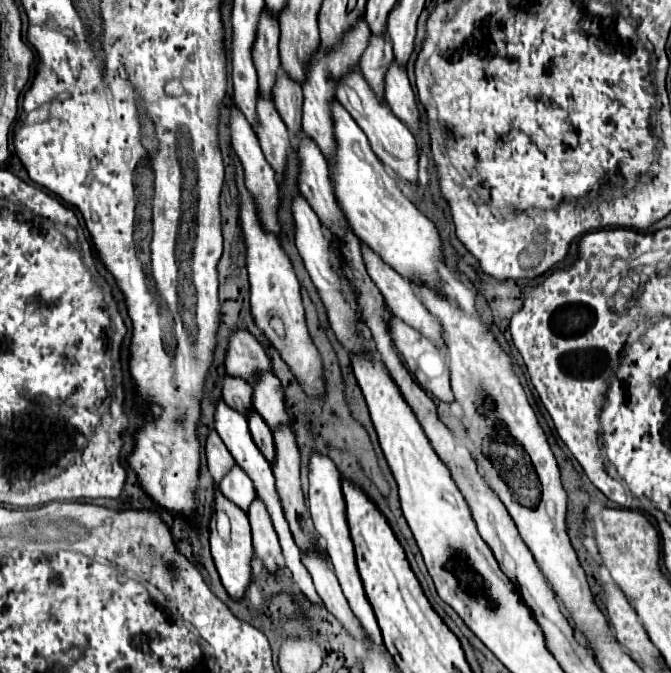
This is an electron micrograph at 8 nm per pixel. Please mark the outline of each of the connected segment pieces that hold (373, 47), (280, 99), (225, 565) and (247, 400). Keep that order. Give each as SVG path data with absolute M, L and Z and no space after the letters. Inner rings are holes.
M388 33L370 35L370 45L362 55L360 71L364 71L364 79L368 79L368 87L384 99L384 71L388 71L388 63L392 63L392 41Z
M286 73L278 75L276 87L274 87L274 105L280 117L284 119L290 135L296 135L296 131L302 131L300 127L300 103L304 97L300 95L300 85L292 81Z
M216 489L216 511L224 513L228 517L230 523L230 533L222 535L218 531L218 523L216 523L216 513L212 517L210 523L210 547L212 547L212 557L216 563L216 569L220 573L222 585L228 591L228 595L234 601L242 601L242 597L248 591L250 585L250 577L252 577L252 557L254 557L254 549L252 549L252 535L250 535L250 523L244 511L240 511L234 503L230 503L218 489ZM226 537L226 539L224 539Z
M226 375L222 397L224 403L228 403L228 407L242 415L248 415L248 411L252 411L252 387L244 379Z

